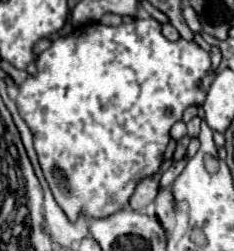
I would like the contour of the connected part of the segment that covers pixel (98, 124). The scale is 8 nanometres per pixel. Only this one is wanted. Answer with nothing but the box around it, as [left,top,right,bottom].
[16,17,216,221]

